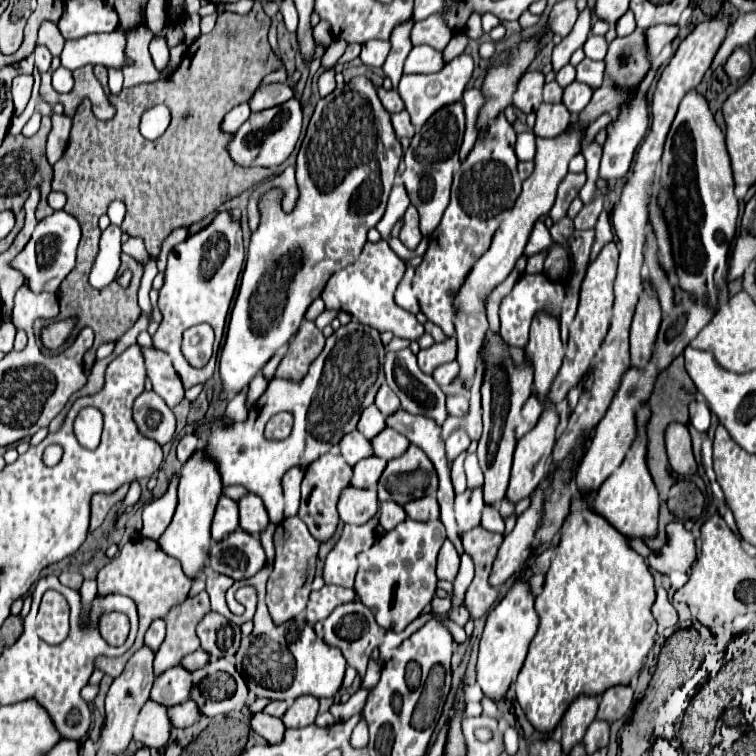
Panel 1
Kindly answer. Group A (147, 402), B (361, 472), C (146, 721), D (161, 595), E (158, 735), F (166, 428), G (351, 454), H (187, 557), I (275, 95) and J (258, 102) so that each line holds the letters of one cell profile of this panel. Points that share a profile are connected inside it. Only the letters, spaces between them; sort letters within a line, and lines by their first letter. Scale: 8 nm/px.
A F
B
C E
D
G
H
I J

